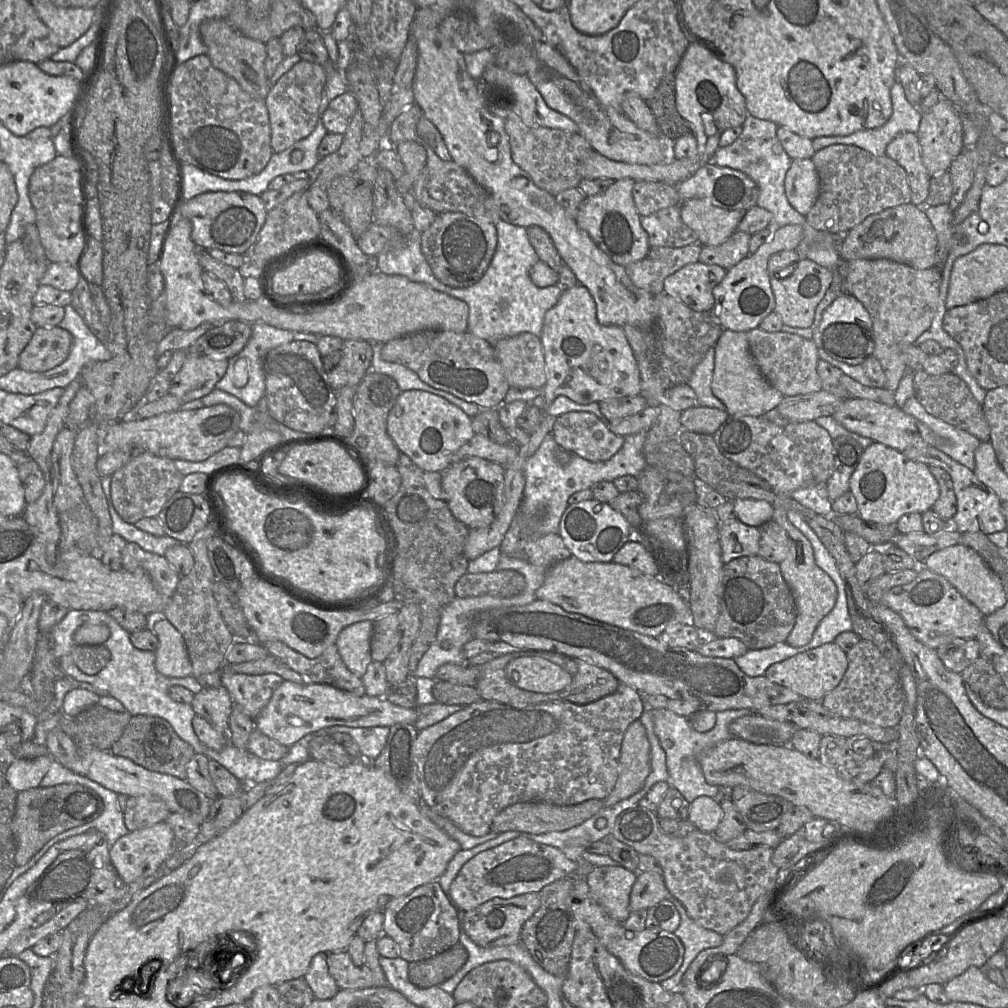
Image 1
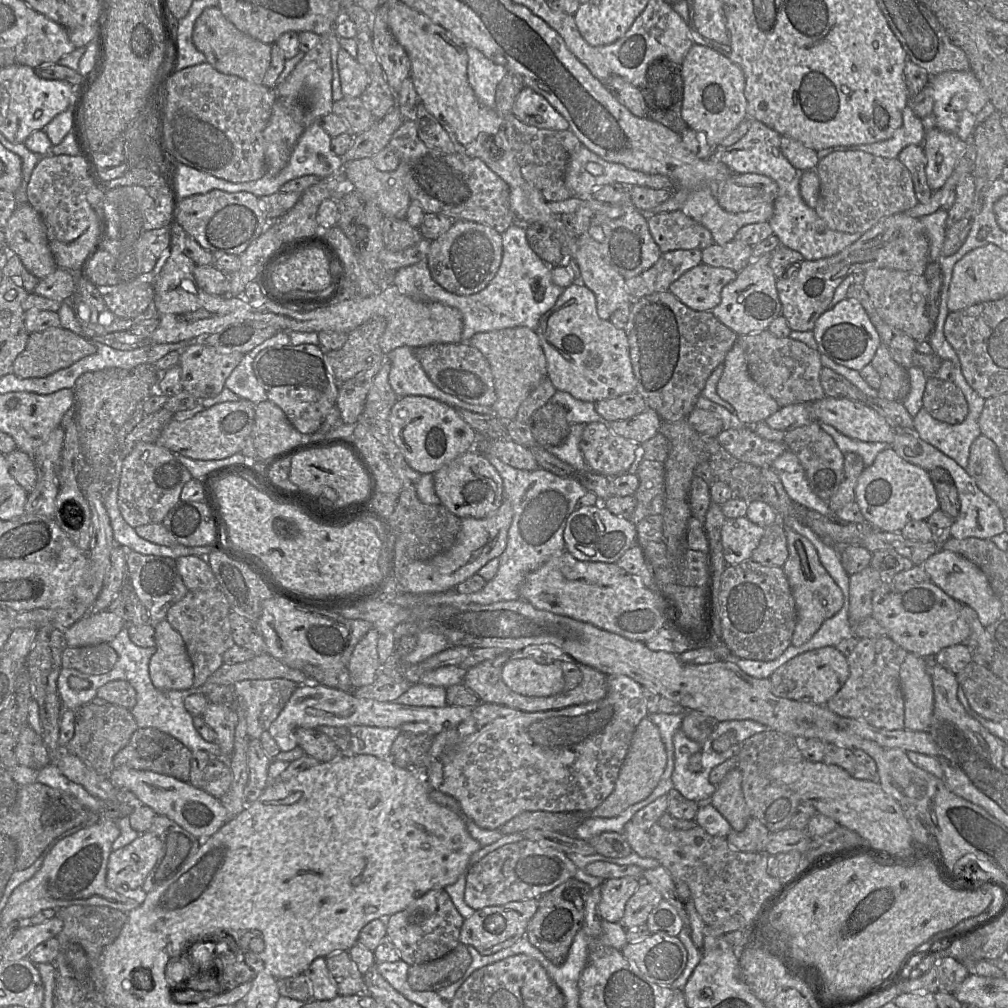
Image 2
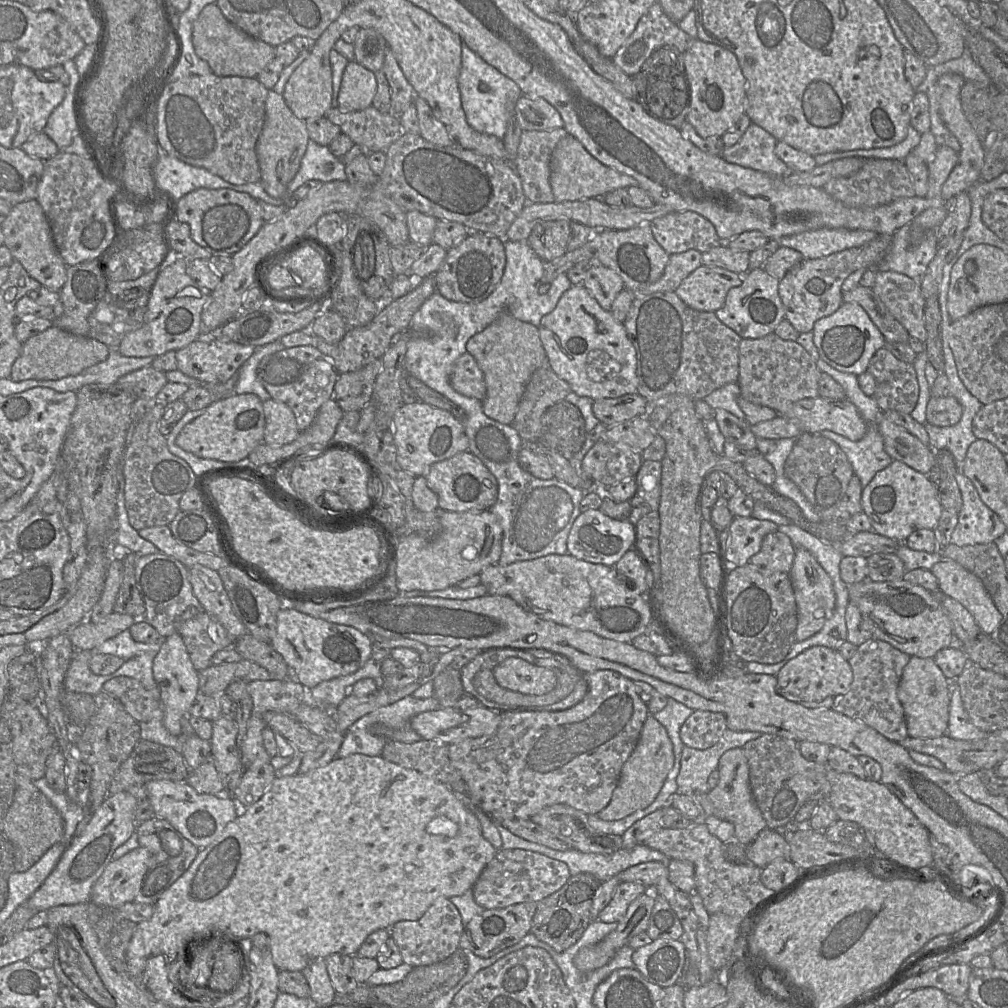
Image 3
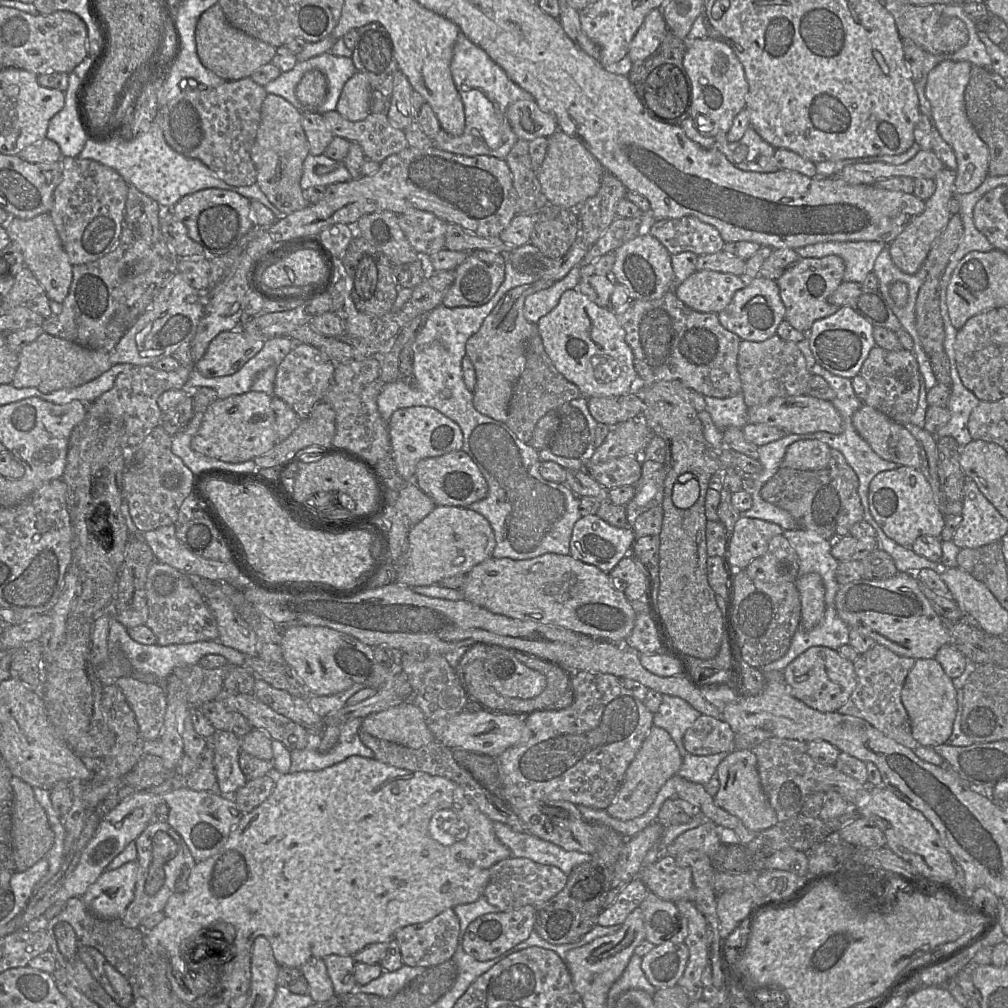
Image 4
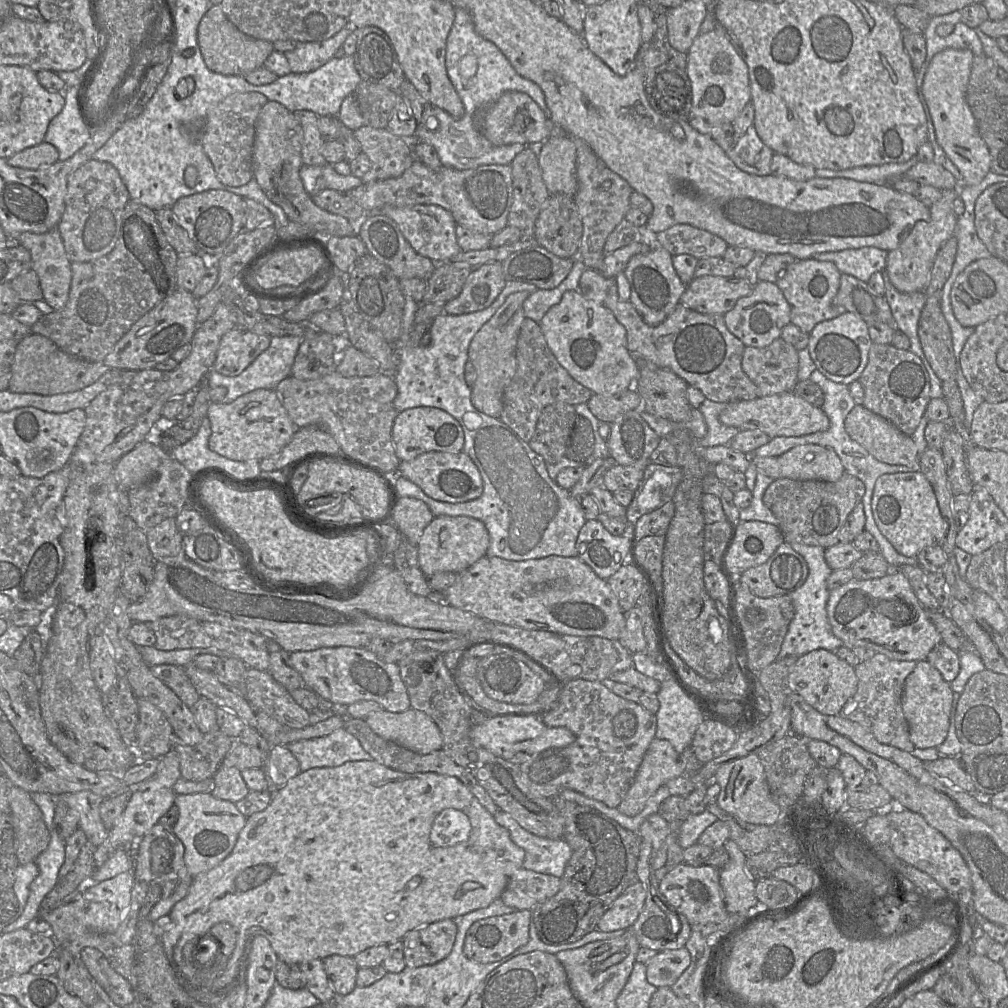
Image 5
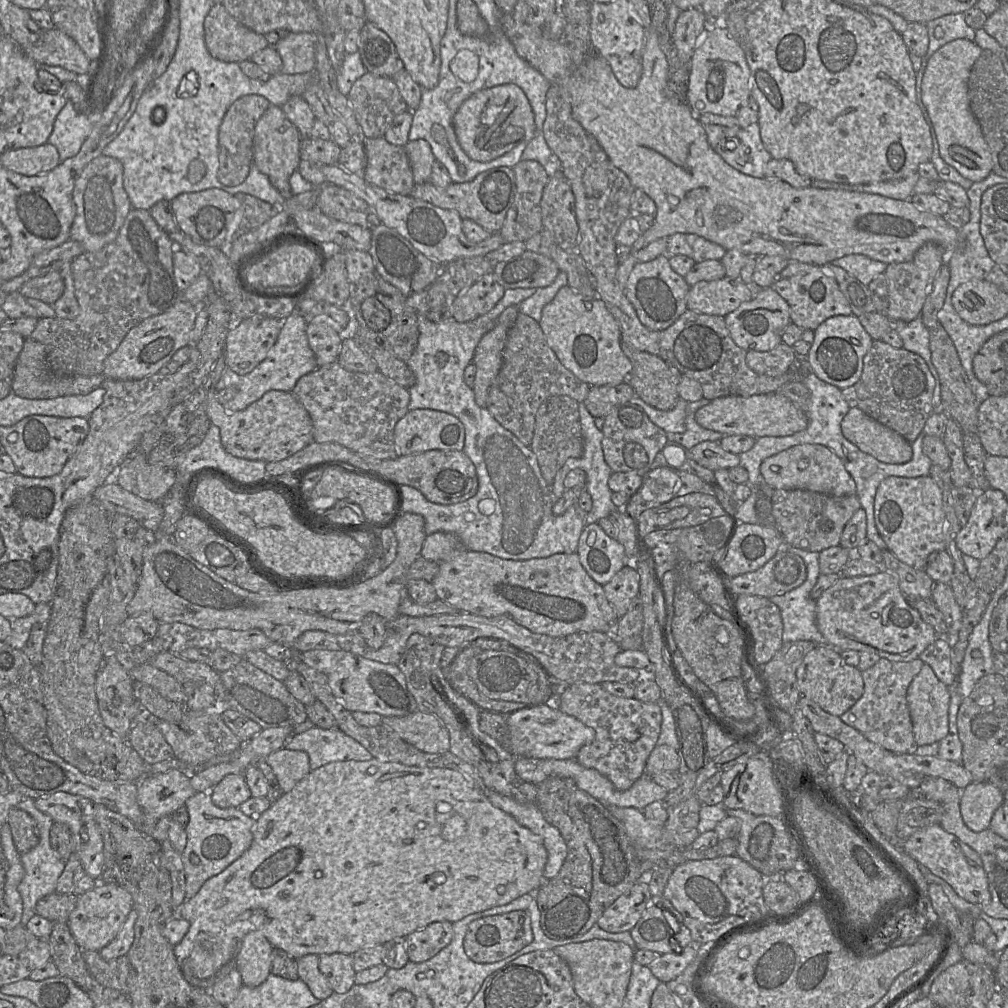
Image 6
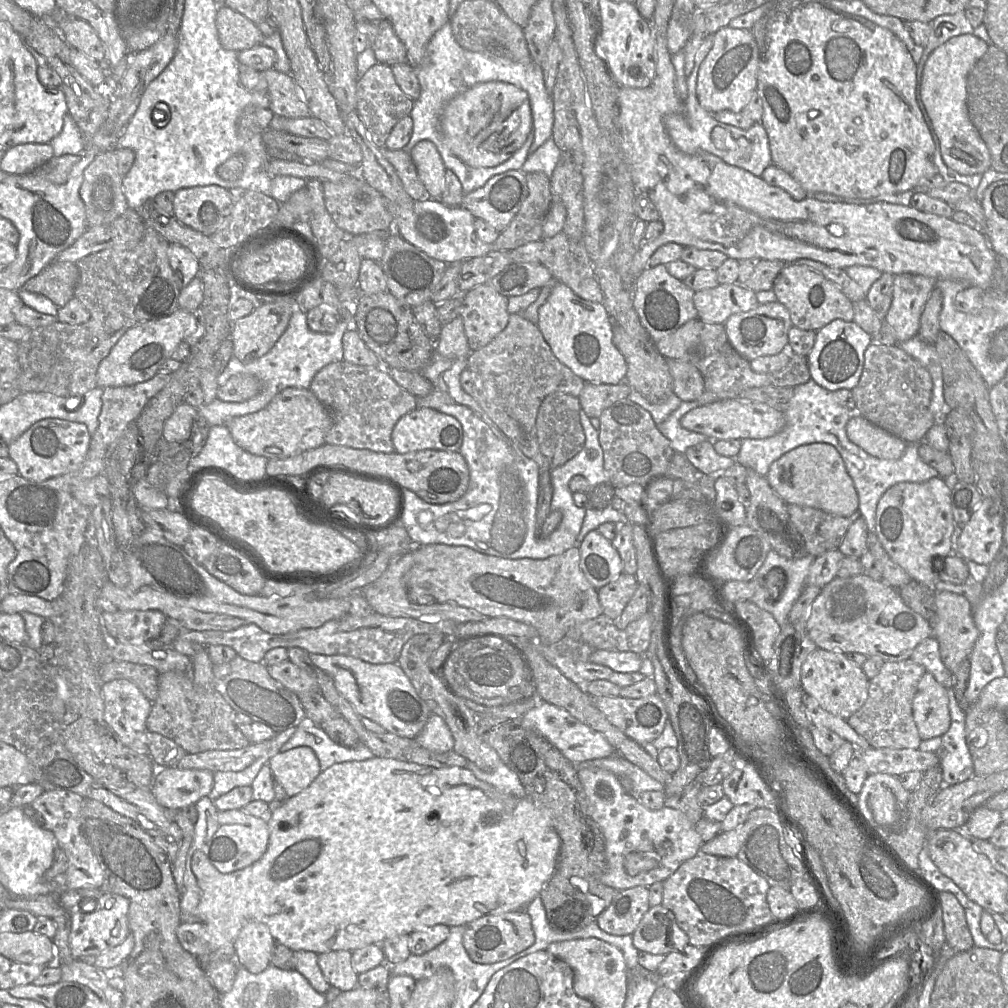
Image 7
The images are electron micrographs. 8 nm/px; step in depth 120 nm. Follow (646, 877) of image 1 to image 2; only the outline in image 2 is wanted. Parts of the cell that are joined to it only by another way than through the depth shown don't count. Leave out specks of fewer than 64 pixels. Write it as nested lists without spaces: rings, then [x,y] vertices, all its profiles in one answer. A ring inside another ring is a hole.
[[[641,882],[636,892],[628,900],[620,924],[626,930],[645,924],[651,911],[662,900],[656,888],[646,882]]]

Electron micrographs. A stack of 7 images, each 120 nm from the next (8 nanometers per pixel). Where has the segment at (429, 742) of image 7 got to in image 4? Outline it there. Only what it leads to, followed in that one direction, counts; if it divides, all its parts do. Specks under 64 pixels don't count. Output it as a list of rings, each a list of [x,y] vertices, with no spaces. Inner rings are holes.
[[[410,701],[363,719],[364,732],[379,739],[418,749],[435,741],[424,713]]]

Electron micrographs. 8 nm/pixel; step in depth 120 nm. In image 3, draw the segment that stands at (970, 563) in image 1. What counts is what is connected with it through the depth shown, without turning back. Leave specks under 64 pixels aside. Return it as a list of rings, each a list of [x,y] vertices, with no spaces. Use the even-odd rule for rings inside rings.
[[[943,558],[930,570],[938,580],[939,590],[962,604],[985,634],[1000,624],[1002,615],[982,581],[956,561]]]

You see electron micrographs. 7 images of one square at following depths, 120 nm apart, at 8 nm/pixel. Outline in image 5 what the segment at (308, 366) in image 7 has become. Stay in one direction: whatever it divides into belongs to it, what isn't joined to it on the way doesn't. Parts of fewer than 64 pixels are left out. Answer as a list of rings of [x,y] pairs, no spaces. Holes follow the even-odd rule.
[[[274,336],[271,337],[269,347],[263,351],[257,358],[239,375],[235,377],[224,376],[214,370],[209,371],[204,377],[204,383],[201,385],[206,385],[207,388],[216,388],[216,387],[225,387],[227,393],[221,403],[229,404],[233,402],[238,397],[252,392],[257,389],[266,389],[266,390],[275,390],[279,382],[291,375],[291,369],[295,360],[295,356],[299,349],[300,344],[302,343],[304,337],[299,336]]]

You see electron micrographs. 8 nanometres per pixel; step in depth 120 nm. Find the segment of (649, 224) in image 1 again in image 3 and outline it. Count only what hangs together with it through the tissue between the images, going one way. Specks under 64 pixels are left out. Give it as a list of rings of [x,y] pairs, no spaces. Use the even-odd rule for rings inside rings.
[[[694,211],[671,212],[650,222],[655,240],[669,254],[685,252],[689,249],[704,253],[723,243],[718,237],[713,224]]]

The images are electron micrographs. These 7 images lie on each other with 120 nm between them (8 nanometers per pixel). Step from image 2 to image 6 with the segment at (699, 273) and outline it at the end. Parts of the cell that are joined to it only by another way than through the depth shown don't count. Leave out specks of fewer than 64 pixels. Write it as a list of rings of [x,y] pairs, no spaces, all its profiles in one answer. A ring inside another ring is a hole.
[[[723,277],[700,281],[689,289],[686,305],[691,311],[707,315],[723,316],[734,311],[755,293],[754,285],[746,285],[740,277]]]

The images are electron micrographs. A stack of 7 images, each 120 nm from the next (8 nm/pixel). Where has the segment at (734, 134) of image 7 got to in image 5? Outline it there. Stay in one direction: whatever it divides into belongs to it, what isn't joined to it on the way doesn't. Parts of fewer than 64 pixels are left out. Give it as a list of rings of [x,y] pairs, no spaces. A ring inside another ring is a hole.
[[[753,125],[741,136],[715,142],[740,170],[758,176],[771,174],[774,152],[761,141]]]

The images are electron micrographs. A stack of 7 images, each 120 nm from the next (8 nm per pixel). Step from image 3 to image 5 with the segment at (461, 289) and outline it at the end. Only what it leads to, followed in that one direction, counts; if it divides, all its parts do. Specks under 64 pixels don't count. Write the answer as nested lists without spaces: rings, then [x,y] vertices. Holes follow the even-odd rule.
[[[488,262],[473,267],[461,293],[444,304],[444,312],[461,315],[489,307],[506,285],[502,262]]]

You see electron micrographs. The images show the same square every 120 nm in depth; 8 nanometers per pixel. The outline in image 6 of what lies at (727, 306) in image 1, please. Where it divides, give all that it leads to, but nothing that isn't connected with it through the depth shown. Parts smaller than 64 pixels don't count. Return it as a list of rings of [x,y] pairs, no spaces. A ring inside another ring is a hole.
[[[762,287],[737,309],[725,315],[725,324],[733,341],[745,351],[766,352],[782,342],[781,335],[791,323],[787,302],[772,288]]]

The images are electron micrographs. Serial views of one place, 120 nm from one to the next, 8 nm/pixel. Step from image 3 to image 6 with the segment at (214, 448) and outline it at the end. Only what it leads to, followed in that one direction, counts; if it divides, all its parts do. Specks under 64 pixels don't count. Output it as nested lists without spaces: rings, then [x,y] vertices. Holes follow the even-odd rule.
[[[216,390],[206,392],[206,414],[220,429],[221,443],[231,455],[248,460],[274,462],[283,460],[313,441],[309,413],[291,392],[271,390],[244,410],[226,412],[216,399]]]

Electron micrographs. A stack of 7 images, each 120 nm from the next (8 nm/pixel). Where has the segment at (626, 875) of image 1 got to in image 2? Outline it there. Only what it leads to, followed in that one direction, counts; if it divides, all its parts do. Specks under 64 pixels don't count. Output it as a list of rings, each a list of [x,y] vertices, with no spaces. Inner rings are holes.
[[[634,877],[606,879],[601,884],[599,910],[604,921],[621,923],[628,900],[641,883]]]

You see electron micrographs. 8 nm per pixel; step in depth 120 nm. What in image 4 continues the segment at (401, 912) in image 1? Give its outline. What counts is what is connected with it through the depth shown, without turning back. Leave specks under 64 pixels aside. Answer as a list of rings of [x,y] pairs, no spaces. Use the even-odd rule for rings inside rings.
[[[448,908],[427,922],[399,929],[394,939],[399,945],[403,964],[410,967],[434,967],[453,957],[459,944],[459,933],[459,917],[453,908]]]

